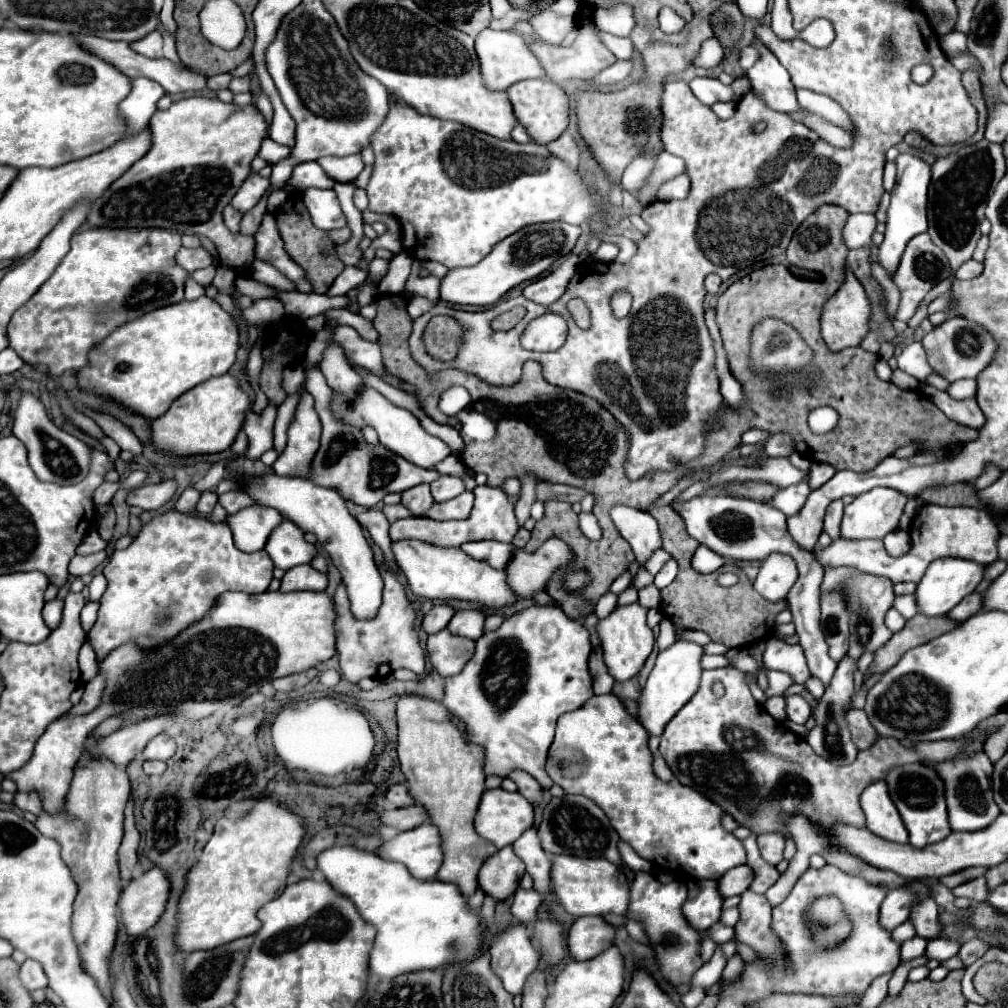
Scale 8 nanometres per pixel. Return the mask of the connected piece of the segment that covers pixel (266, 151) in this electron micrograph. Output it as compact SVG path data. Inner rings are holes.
M269 137L263 141L263 145L261 145L261 149L259 149L259 157L263 157L263 159L265 159L267 163L271 163L271 165L275 165L277 161L287 159L287 157L289 157L289 153L291 153L291 149L289 149L289 147L279 145L279 143L271 141Z

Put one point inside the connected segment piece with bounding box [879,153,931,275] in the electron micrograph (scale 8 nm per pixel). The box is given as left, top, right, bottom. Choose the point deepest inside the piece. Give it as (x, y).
(906, 218)

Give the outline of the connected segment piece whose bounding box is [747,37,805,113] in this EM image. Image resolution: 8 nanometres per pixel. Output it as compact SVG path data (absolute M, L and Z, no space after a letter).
M755 37L752 45L759 49L760 59L747 71L751 89L761 93L765 103L775 111L805 113L805 109L797 101L795 87L791 83L787 69L779 63L779 59L773 57L773 53L758 37Z

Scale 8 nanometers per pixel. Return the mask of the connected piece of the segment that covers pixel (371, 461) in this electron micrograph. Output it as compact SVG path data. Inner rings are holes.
M319 367L305 369L305 387L313 395L315 409L321 417L321 423L323 423L321 447L317 449L317 453L311 461L311 473L307 477L309 481L313 481L315 485L321 485L321 487L335 489L347 501L353 501L353 503L363 505L363 507L373 507L387 493L403 493L419 483L431 483L439 477L439 473L423 469L423 467L415 467L413 463L391 453L383 445L373 447L373 445L365 443L361 431L351 429L347 425L343 425L343 421L335 419L327 411L327 405L331 399L331 389L329 389L323 373L319 371Z

